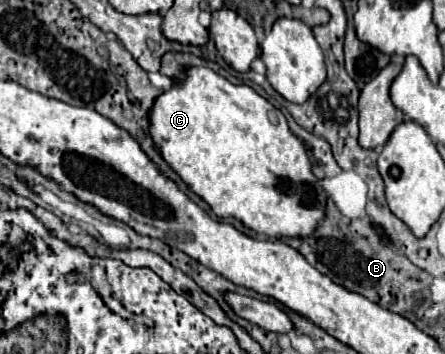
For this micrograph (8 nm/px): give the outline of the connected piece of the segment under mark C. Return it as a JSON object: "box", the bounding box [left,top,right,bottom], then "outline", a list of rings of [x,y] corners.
{"box":[151,68,327,238],"outline":[[[189,68],[187,78],[177,80],[171,90],[163,92],[151,110],[151,138],[161,150],[165,162],[199,194],[219,218],[235,218],[249,230],[271,238],[309,238],[317,222],[327,214],[327,200],[319,178],[313,174],[313,162],[305,142],[291,134],[285,116],[261,98],[253,88],[235,86],[209,68]]]}

